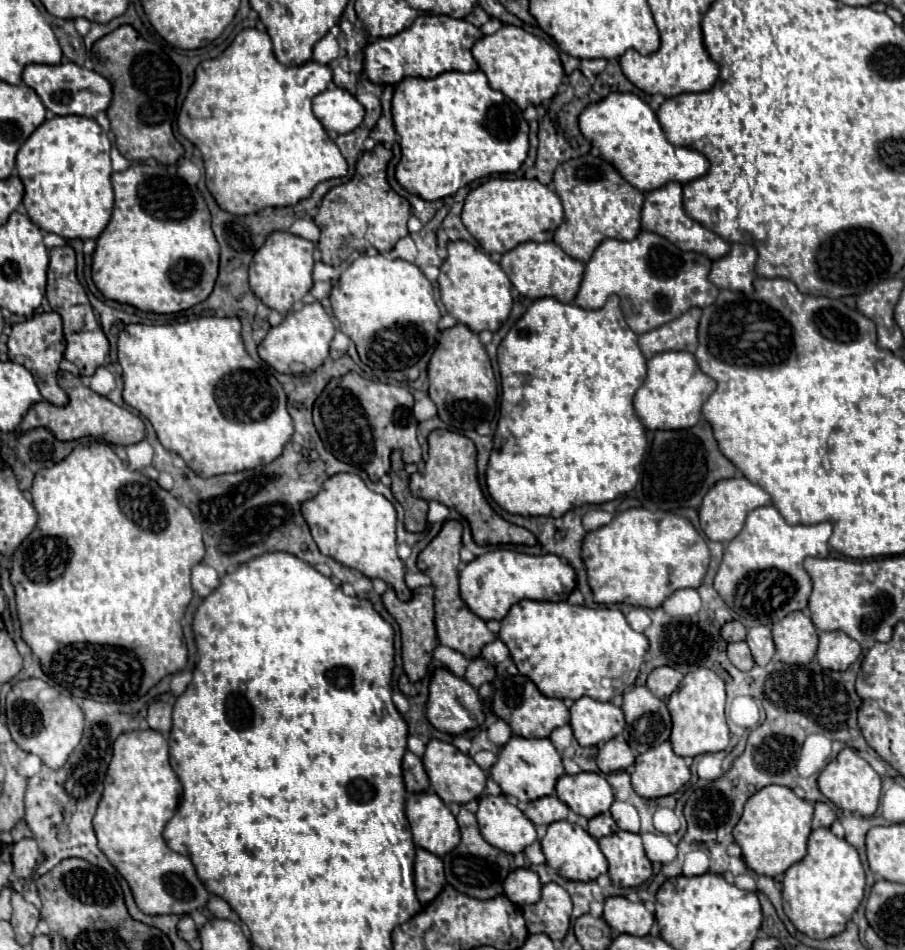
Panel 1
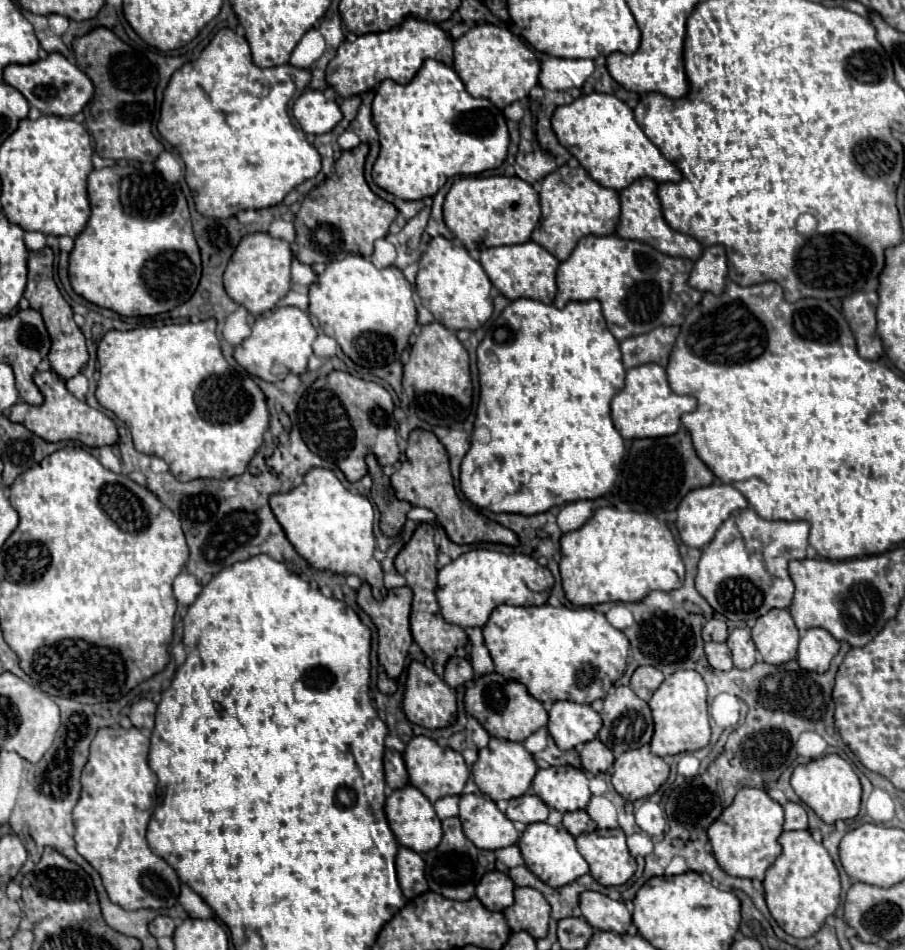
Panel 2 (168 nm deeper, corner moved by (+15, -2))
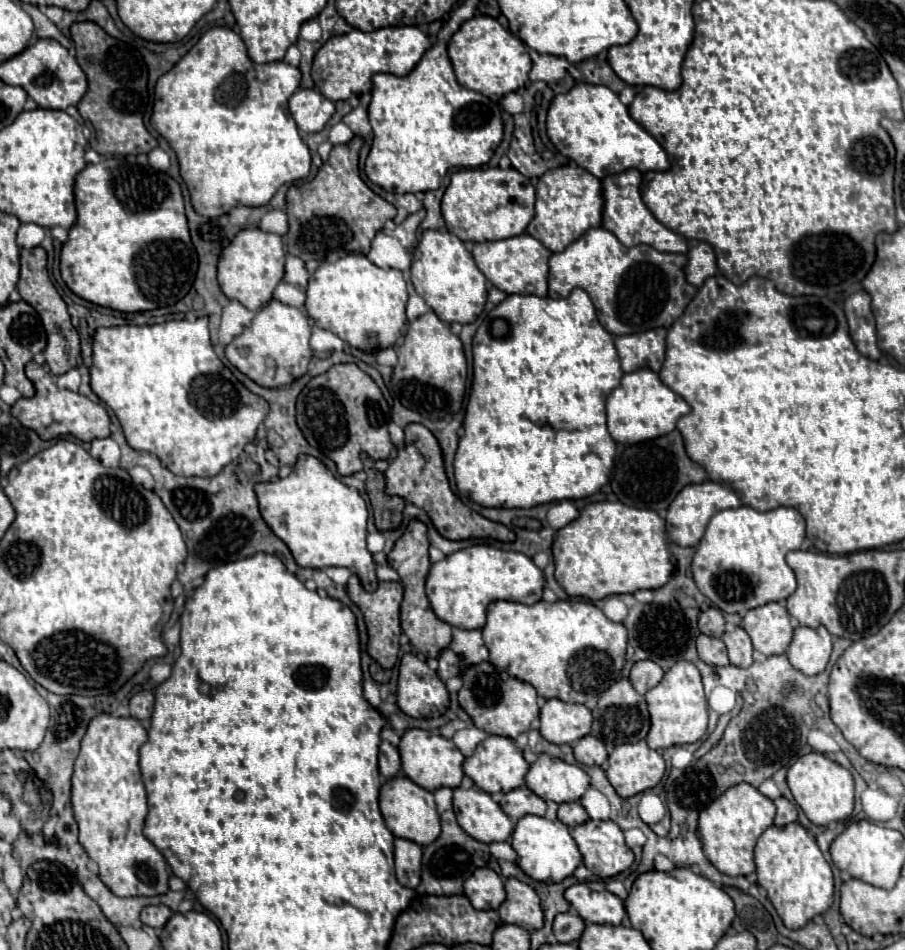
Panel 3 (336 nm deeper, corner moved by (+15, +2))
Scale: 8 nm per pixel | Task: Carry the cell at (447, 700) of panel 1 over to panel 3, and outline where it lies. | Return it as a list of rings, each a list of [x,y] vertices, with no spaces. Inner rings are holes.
[[[405,653],[399,665],[397,707],[409,717],[439,717],[449,707],[445,683],[413,653]]]

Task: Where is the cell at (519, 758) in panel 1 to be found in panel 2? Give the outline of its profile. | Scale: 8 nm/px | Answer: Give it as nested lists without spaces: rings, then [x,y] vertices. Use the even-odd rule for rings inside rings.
[[[491,739],[485,749],[479,749],[479,759],[473,765],[473,779],[481,793],[489,795],[493,801],[515,799],[529,793],[533,777],[537,773],[535,757],[523,747],[523,743],[513,743],[505,739]]]

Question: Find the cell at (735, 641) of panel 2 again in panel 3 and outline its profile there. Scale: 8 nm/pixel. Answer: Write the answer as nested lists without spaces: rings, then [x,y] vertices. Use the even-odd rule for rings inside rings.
[[[735,627],[733,631],[727,631],[721,639],[723,639],[725,647],[727,647],[731,665],[745,669],[745,667],[749,667],[753,663],[753,657],[751,657],[753,645],[751,645],[751,639],[749,639],[749,635],[745,633],[743,627]]]

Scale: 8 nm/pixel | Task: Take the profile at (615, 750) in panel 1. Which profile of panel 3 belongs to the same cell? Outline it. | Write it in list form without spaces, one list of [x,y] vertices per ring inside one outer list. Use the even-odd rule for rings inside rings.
[[[585,735],[581,737],[575,745],[573,745],[573,755],[575,759],[581,763],[581,765],[603,765],[607,761],[607,751],[605,751],[605,745],[591,737],[591,735]]]

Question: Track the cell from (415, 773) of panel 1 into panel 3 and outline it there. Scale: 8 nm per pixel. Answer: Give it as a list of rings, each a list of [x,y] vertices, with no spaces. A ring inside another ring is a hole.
[[[381,741],[381,747],[379,747],[379,771],[387,779],[395,777],[401,771],[399,751],[389,741]]]

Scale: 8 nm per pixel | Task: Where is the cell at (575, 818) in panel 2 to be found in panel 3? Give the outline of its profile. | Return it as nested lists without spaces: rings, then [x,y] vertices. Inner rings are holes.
[[[569,801],[569,803],[561,803],[557,809],[557,817],[561,823],[565,823],[567,827],[577,827],[581,823],[585,823],[589,819],[587,811],[581,807],[579,801]]]

